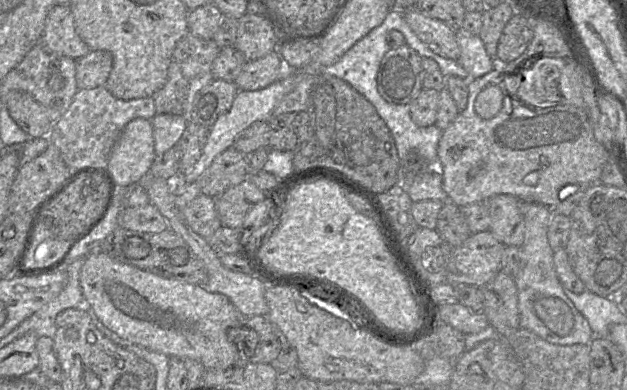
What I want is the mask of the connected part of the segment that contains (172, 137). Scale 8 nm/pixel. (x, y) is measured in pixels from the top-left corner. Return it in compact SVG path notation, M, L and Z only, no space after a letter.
M156 114L151 122L157 157L177 144L188 124L185 118L174 114Z

